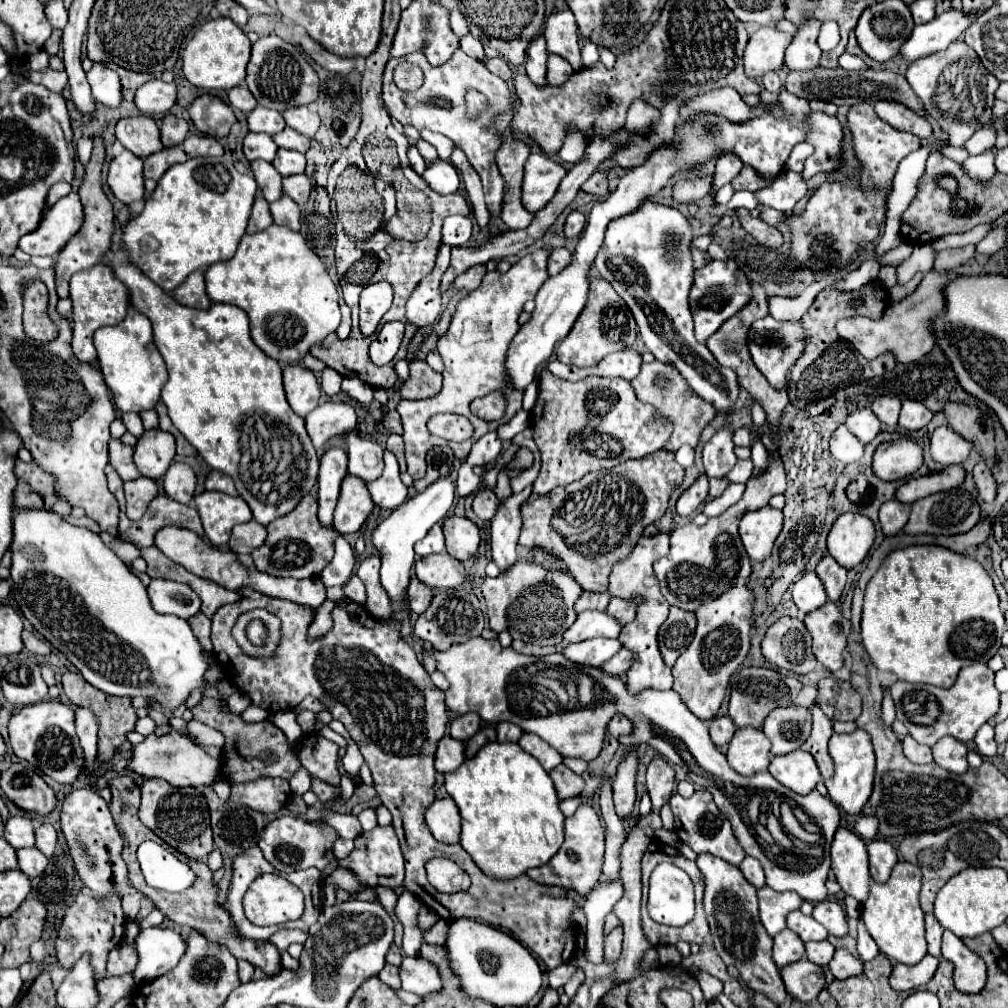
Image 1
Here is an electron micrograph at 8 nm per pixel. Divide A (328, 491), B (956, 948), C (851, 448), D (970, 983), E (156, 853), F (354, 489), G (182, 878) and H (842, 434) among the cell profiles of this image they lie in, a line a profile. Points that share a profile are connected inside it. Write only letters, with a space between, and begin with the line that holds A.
A
B D
C H
E G
F

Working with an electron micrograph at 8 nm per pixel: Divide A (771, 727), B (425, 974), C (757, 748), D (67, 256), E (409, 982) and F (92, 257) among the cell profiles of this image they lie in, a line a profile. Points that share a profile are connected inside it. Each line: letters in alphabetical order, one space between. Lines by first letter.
A
B E
C
D F

